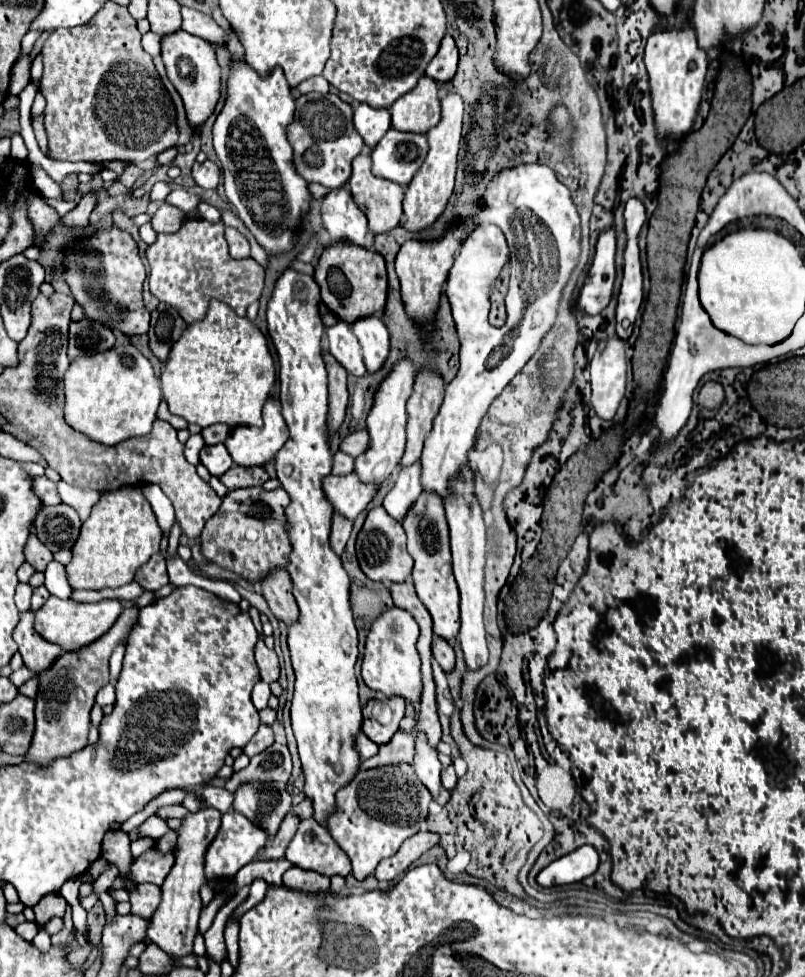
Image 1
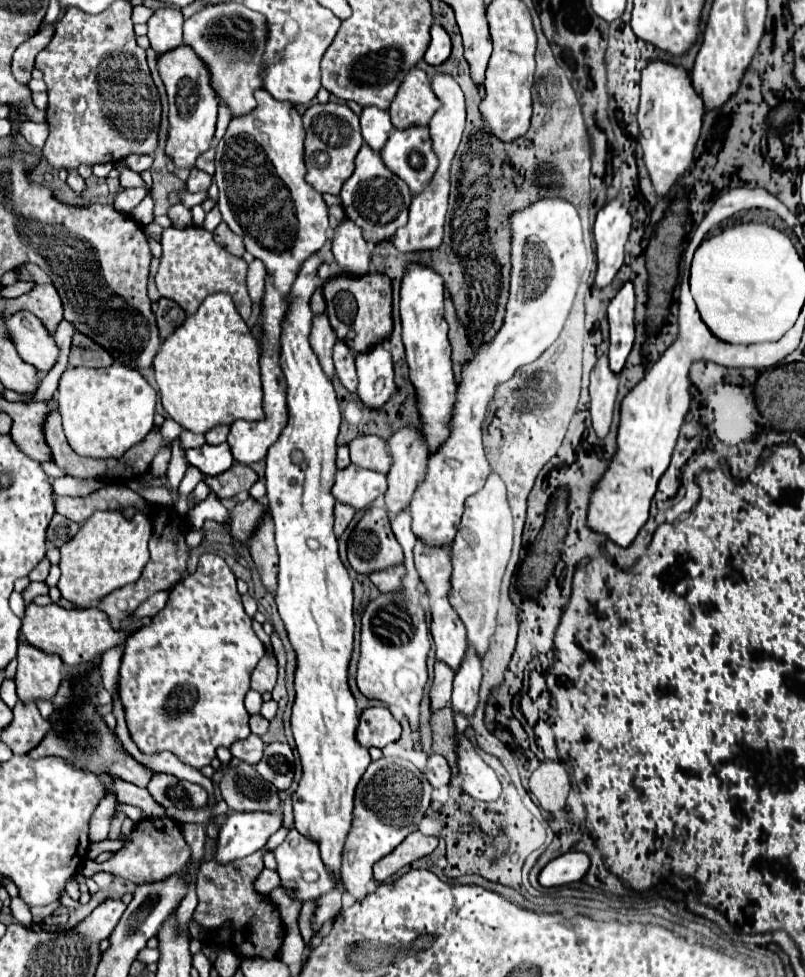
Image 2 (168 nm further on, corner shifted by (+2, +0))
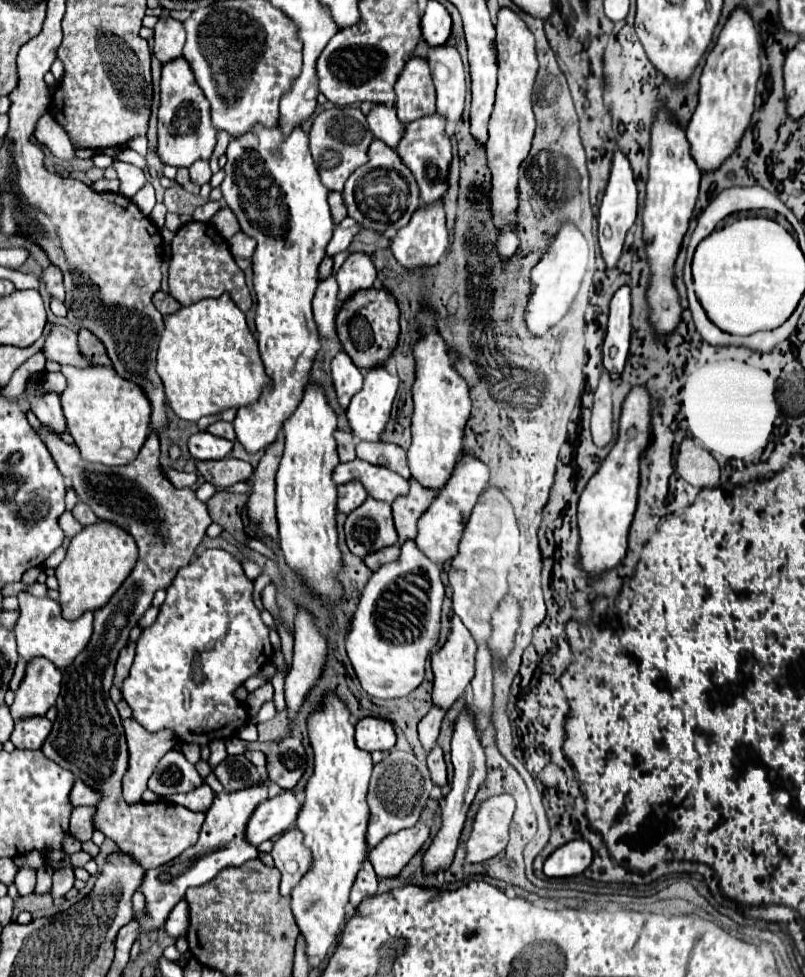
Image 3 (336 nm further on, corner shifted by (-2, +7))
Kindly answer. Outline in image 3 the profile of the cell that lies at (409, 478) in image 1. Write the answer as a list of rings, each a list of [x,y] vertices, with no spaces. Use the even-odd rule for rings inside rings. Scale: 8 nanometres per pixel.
[[[405,542],[401,546],[401,556],[395,562],[389,562],[375,570],[365,584],[349,630],[345,632],[345,650],[363,690],[369,696],[383,700],[407,696],[425,680],[425,662],[435,644],[439,642],[439,616],[445,596],[439,574],[439,566],[435,562],[429,562],[429,558],[425,558],[425,554],[417,550],[415,542]]]

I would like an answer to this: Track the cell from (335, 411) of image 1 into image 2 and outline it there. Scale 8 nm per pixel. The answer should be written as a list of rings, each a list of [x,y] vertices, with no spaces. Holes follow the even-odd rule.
[[[327,315],[321,317],[313,317],[313,329],[311,329],[311,347],[325,371],[325,375],[333,381],[335,379],[335,367],[333,367],[333,359],[331,359],[331,349],[337,341],[335,331],[329,325]]]

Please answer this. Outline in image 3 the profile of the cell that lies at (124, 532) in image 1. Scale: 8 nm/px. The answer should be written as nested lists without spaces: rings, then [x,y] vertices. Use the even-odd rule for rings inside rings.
[[[99,522],[95,526],[85,526],[69,544],[65,560],[55,568],[55,578],[59,582],[59,604],[61,614],[67,620],[79,618],[87,610],[103,608],[109,598],[119,590],[125,578],[131,574],[137,562],[137,546],[133,536],[109,522]]]

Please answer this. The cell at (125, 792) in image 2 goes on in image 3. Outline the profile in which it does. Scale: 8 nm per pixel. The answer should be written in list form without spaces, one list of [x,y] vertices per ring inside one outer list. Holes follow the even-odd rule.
[[[79,778],[75,780],[75,784],[71,788],[71,794],[69,794],[69,800],[71,800],[73,808],[77,808],[77,806],[95,806],[97,798],[99,798],[99,794],[95,790],[89,790],[89,786],[85,786]]]

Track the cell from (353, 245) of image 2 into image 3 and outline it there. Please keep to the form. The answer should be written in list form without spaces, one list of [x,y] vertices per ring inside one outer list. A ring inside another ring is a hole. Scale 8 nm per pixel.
[[[353,252],[337,272],[339,302],[349,300],[359,290],[373,288],[375,278],[377,278],[377,272],[375,272],[375,266],[371,262],[371,256]]]

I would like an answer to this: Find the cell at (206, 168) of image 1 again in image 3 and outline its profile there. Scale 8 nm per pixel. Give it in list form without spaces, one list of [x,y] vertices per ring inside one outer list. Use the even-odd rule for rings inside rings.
[[[197,160],[193,162],[193,166],[189,168],[189,178],[193,184],[197,186],[203,186],[205,182],[211,180],[211,168],[209,168],[209,162],[207,160]]]

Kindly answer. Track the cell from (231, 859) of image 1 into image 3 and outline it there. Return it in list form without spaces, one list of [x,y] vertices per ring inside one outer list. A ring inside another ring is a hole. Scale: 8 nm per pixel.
[[[283,792],[275,798],[269,798],[257,806],[253,818],[247,826],[247,838],[253,846],[273,840],[287,832],[301,812],[301,802],[293,792]]]

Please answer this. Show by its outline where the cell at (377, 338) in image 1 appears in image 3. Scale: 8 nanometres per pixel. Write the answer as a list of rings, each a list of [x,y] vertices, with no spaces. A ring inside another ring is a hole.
[[[383,366],[367,370],[361,392],[355,394],[347,406],[347,420],[355,438],[369,442],[381,440],[385,424],[389,422],[397,386],[399,378],[387,374]]]

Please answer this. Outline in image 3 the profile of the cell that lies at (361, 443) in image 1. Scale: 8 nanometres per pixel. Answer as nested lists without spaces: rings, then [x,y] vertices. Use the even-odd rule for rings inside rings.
[[[359,442],[357,444],[357,458],[371,462],[375,466],[385,466],[397,474],[401,474],[403,478],[409,478],[409,466],[407,466],[407,456],[405,450],[393,446],[393,444],[385,444],[385,442]]]

